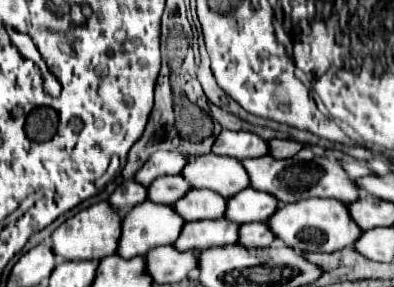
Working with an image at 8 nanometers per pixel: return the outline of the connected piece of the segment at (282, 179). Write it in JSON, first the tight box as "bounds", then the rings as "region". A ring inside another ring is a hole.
{"bounds":[242,148,360,206],"region":[[[304,148],[298,156],[288,160],[276,160],[272,156],[264,158],[248,158],[242,162],[244,168],[250,174],[250,184],[256,190],[270,192],[278,198],[280,206],[306,200],[306,198],[340,198],[340,202],[354,202],[360,194],[360,188],[356,182],[346,174],[342,164],[338,160],[330,160],[326,156],[316,156],[310,152],[310,148]]]}

